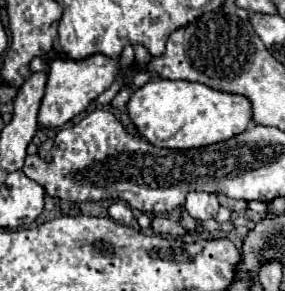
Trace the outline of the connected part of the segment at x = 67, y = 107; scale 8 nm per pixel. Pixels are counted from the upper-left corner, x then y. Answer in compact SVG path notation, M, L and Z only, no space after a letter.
M90 55L86 59L54 59L50 65L46 93L40 105L38 123L42 127L62 127L72 117L82 113L100 93L104 93L120 75L120 59L108 59L106 55Z

